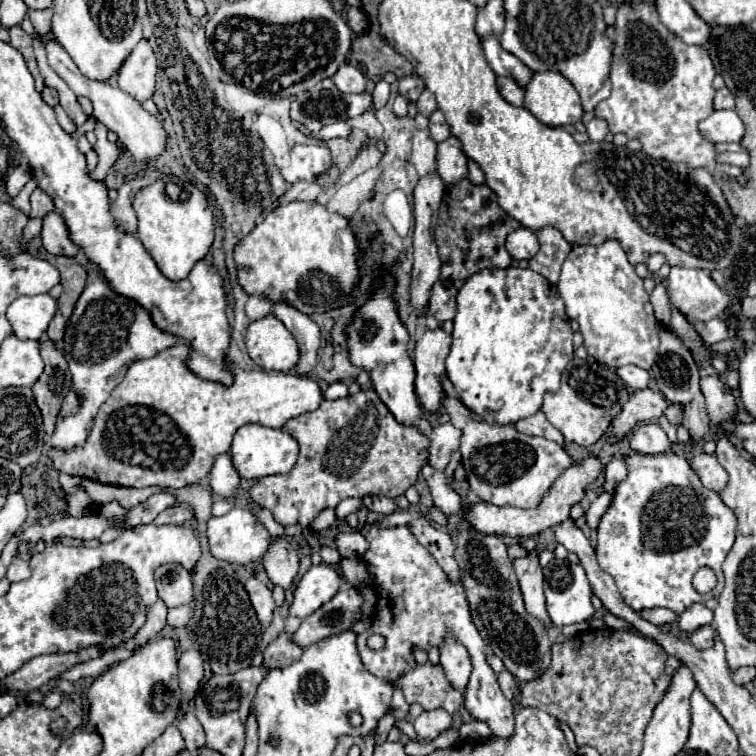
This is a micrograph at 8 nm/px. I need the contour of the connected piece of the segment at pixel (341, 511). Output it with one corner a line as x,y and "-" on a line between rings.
352,497
342,499
336,507
336,517
338,517
338,521
344,521
350,513
358,513
358,509
362,509
362,507
366,507
362,499
352,499

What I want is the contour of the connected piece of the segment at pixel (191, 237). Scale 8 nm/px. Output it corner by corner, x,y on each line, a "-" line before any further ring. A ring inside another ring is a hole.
168,175
168,177
154,181
146,189
142,189
134,199
134,209
138,215
136,237
142,241
146,251
152,255
162,275
168,277
170,281
186,279
192,267
200,259
206,257
214,241
214,213
210,209
206,195
190,181
180,181
178,177
-
168,181
178,183
182,187
182,193
188,197
184,201
172,201
164,191
164,185

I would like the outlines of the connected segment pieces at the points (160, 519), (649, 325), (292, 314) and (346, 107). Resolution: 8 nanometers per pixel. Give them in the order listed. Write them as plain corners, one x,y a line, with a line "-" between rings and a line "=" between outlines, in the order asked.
174,505
174,507
168,507
166,511
162,511
154,519
154,525
184,525
192,517
194,517
192,509
188,509
184,505
=
616,241
600,245
576,245
562,265
558,281
560,297
566,303
566,313
576,319
584,337
584,347
598,363
608,367
638,365
650,369
656,359
660,323
654,317
644,281
628,263
626,253
=
280,301
274,303
274,317
278,317
284,327
292,333
292,337
298,343
300,349
300,361
298,361
298,373
306,375
316,365
316,351
320,343
320,329
318,325
298,309
290,307
288,303
=
312,89
292,101
290,117
304,123
312,133
318,133
324,125
352,119
366,111
374,111
372,93
344,95
338,89

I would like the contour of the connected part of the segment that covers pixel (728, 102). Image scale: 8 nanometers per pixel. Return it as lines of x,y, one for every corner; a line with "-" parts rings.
722,87
716,91
714,97
714,109
734,109
734,97
728,91
728,87

